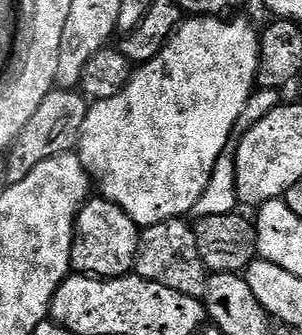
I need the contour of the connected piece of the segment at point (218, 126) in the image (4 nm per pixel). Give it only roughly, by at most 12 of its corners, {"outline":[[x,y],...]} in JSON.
{"outline":[[189,16],[78,152],[141,227],[187,218],[257,88],[260,33]]}

